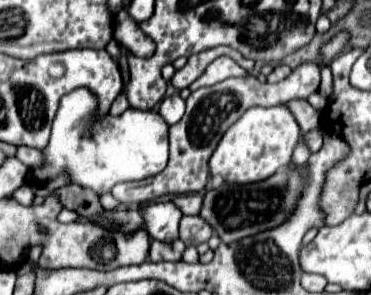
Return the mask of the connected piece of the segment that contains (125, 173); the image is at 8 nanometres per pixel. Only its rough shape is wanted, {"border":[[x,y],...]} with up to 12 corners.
{"border":[[64,94],[30,184],[62,172],[96,194],[168,162],[154,110],[92,118],[98,98]]}

